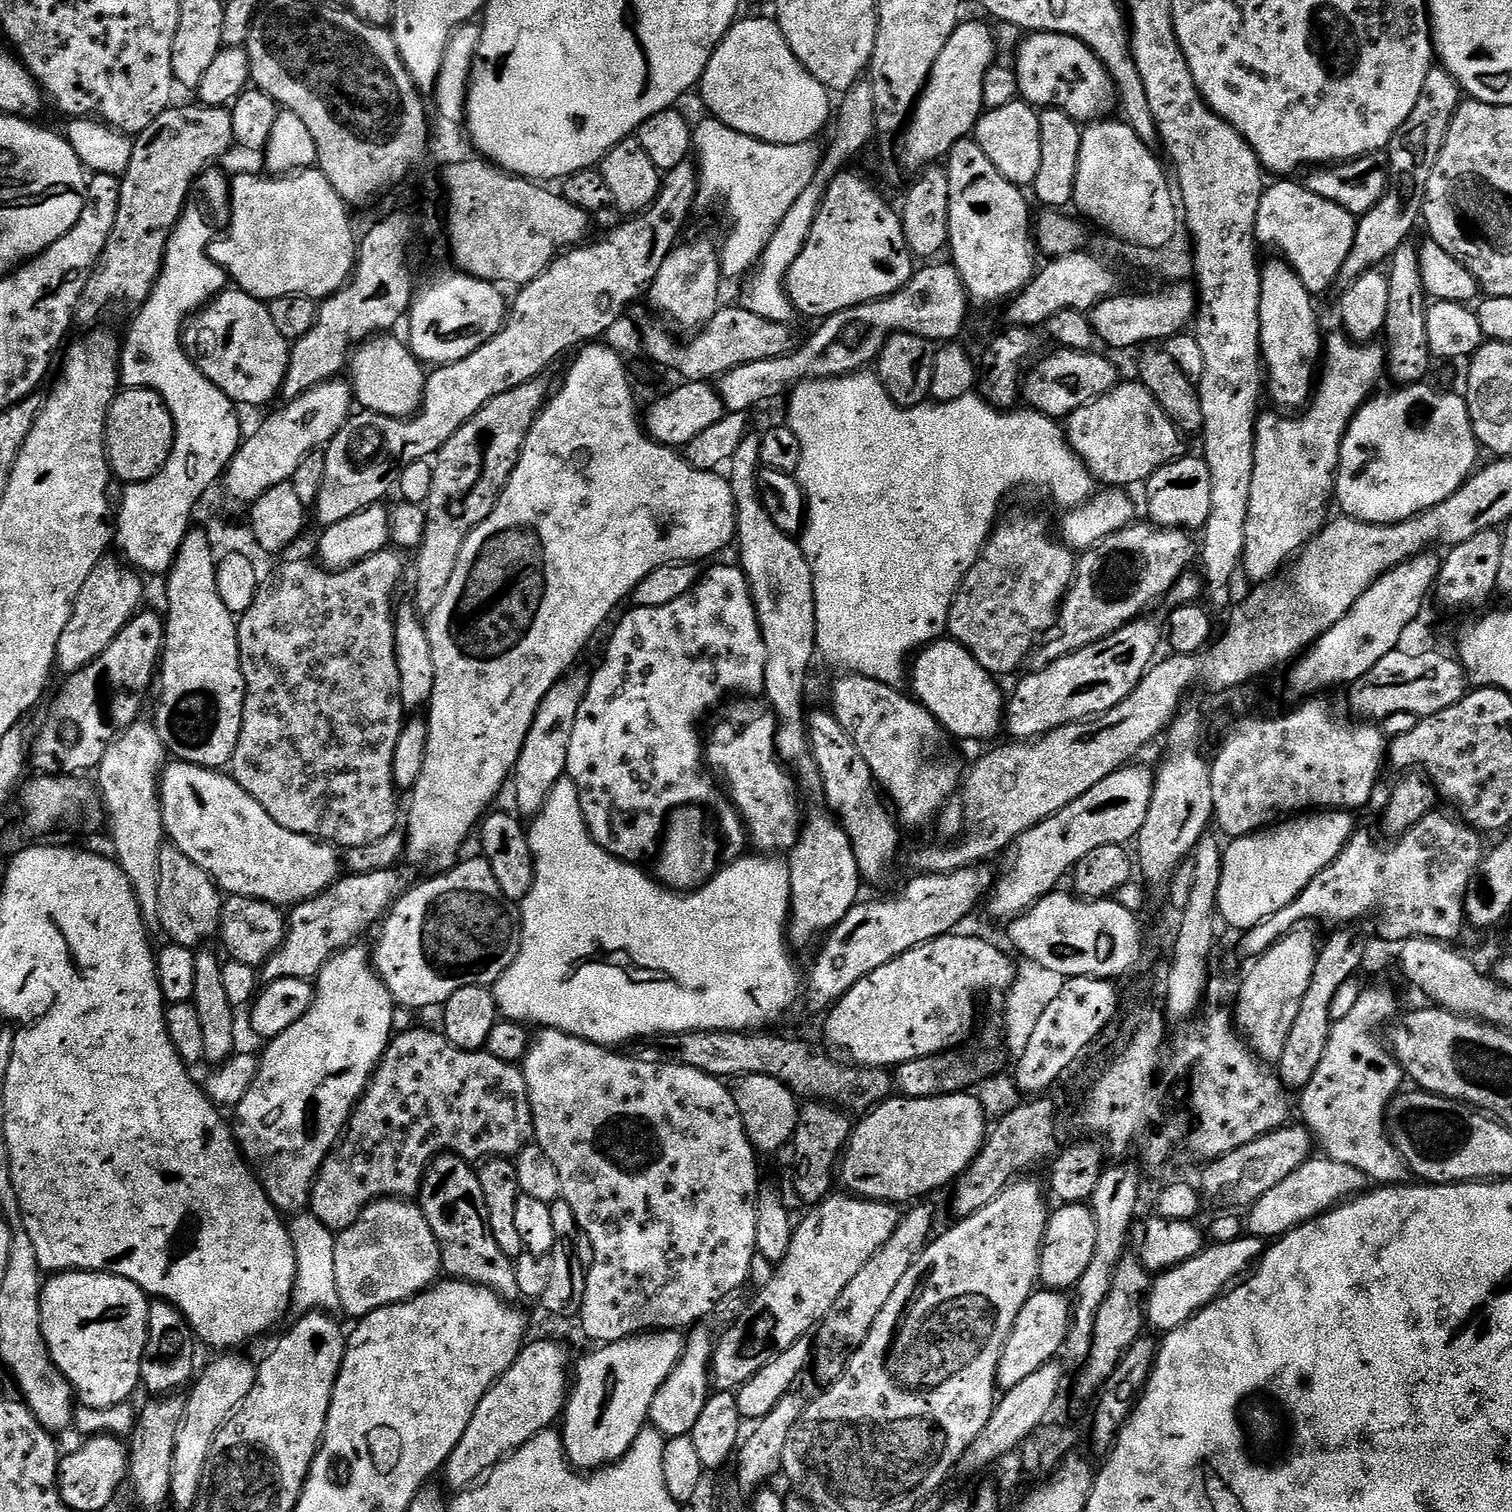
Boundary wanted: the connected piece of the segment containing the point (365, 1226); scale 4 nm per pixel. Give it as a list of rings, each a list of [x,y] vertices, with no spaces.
[[[408,1198],[376,1200],[361,1210],[358,1222],[336,1236],[334,1246],[334,1282],[338,1286],[340,1308],[355,1318],[363,1318],[382,1306],[397,1304],[425,1292],[441,1275],[440,1247],[430,1222],[426,1222],[419,1203]]]

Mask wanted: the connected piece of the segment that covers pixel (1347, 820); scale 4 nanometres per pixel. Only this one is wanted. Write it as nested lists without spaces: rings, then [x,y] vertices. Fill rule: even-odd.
[[[1316,810],[1311,814],[1297,814],[1283,822],[1277,822],[1259,832],[1251,832],[1249,836],[1238,836],[1231,841],[1232,845],[1224,848],[1224,865],[1222,866],[1222,882],[1218,890],[1218,916],[1232,928],[1247,930],[1268,920],[1278,910],[1290,906],[1312,879],[1337,856],[1352,833],[1357,831],[1358,824],[1352,821],[1353,813],[1348,810]]]

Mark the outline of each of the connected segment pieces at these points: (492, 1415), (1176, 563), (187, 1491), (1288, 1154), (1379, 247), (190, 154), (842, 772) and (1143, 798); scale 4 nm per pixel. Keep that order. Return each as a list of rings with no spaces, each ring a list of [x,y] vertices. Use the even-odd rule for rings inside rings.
[[[552,1340],[525,1343],[514,1366],[494,1382],[494,1386],[478,1402],[466,1434],[454,1446],[450,1458],[443,1466],[442,1476],[455,1490],[467,1490],[489,1470],[496,1467],[505,1456],[512,1455],[539,1432],[551,1429],[561,1419],[570,1391],[570,1360],[568,1352]]]
[[[1133,522],[1127,528],[1118,530],[1102,542],[1087,549],[1077,559],[1076,576],[1068,592],[1064,595],[1064,602],[1060,605],[1060,615],[1054,631],[1031,653],[1030,664],[1033,669],[1042,669],[1048,664],[1071,652],[1082,650],[1108,635],[1114,634],[1118,629],[1126,626],[1132,620],[1143,617],[1149,611],[1155,600],[1163,601],[1168,592],[1178,582],[1180,576],[1189,571],[1188,568],[1198,556],[1197,541],[1192,541],[1187,531],[1183,528],[1160,528],[1151,522]]]
[[[220,1354],[217,1360],[199,1369],[198,1375],[187,1389],[184,1413],[178,1426],[178,1438],[174,1438],[174,1466],[172,1467],[171,1503],[184,1510],[191,1509],[196,1501],[198,1486],[202,1482],[202,1470],[210,1454],[210,1446],[220,1432],[220,1427],[240,1408],[240,1403],[254,1390],[257,1365],[251,1364],[244,1354]]]
[[[1295,1122],[1289,1123],[1287,1126],[1283,1128],[1275,1128],[1272,1132],[1267,1132],[1266,1134],[1262,1134],[1258,1138],[1254,1138],[1254,1142],[1246,1142],[1246,1146],[1238,1146],[1234,1150],[1230,1150],[1225,1156],[1221,1156],[1218,1160],[1213,1160],[1211,1163],[1207,1165],[1208,1168],[1205,1170],[1204,1173],[1200,1176],[1200,1184],[1198,1183],[1198,1191],[1203,1197],[1205,1201],[1208,1200],[1212,1204],[1224,1204],[1220,1206],[1227,1206],[1229,1209],[1232,1210],[1240,1210],[1243,1209],[1245,1206],[1250,1206],[1252,1203],[1254,1203],[1258,1198],[1262,1198],[1262,1194],[1266,1194],[1266,1190],[1270,1190],[1273,1188],[1273,1186],[1278,1186],[1278,1182],[1282,1182],[1286,1178],[1286,1174],[1294,1174],[1294,1170],[1298,1170],[1298,1166],[1302,1166],[1306,1163],[1307,1160],[1313,1155],[1314,1149],[1312,1149],[1312,1146],[1314,1148],[1314,1136],[1312,1132],[1308,1130],[1308,1128],[1301,1126],[1299,1123],[1298,1125],[1295,1124]]]
[[[1442,66],[1430,69],[1426,74],[1426,82],[1422,82],[1422,94],[1418,94],[1418,102],[1414,102],[1414,110],[1410,110],[1410,118],[1406,118],[1406,122],[1398,126],[1394,138],[1388,143],[1388,189],[1370,211],[1357,219],[1354,246],[1350,246],[1346,262],[1342,262],[1341,281],[1351,282],[1364,272],[1379,269],[1395,254],[1398,246],[1409,241],[1411,236],[1408,235],[1415,230],[1416,224],[1418,228],[1424,211],[1426,186],[1430,182],[1434,162],[1438,162],[1438,154],[1442,154],[1450,122],[1460,103],[1460,83]]]
[[[199,102],[185,108],[167,108],[135,137],[130,166],[120,182],[118,218],[114,220],[108,244],[76,307],[77,325],[92,328],[107,308],[116,308],[119,304],[139,306],[147,302],[164,265],[170,234],[176,229],[196,181],[231,148],[234,148],[231,111],[227,107],[210,108]]]
[[[831,711],[812,712],[807,717],[807,725],[811,756],[815,758],[821,778],[824,780],[823,799],[828,799],[827,807],[835,813],[845,834],[849,836],[861,877],[865,881],[880,880],[891,870],[892,863],[900,852],[900,832],[896,829],[897,817],[882,799],[870,766],[866,766],[866,758],[862,758],[862,753],[859,752],[847,728],[838,723]]]
[[[1125,766],[1102,778],[1102,782],[1086,790],[1082,798],[1074,798],[1070,806],[1026,830],[1026,834],[1003,853],[1004,869],[998,872],[998,879],[986,900],[986,908],[988,904],[988,912],[994,919],[1011,922],[1042,897],[1057,891],[1059,884],[1056,883],[1063,876],[1065,879],[1086,854],[1098,850],[1098,846],[1128,846],[1135,841],[1142,830],[1142,822],[1146,822],[1146,810],[1150,810],[1150,798],[1156,786],[1151,767],[1136,767]]]

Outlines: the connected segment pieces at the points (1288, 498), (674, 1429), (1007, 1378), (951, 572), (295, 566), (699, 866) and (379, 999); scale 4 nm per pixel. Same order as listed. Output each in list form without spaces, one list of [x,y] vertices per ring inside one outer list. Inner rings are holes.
[[[1337,330],[1329,340],[1327,337],[1324,373],[1321,376],[1319,373],[1318,387],[1302,414],[1281,414],[1271,410],[1272,412],[1265,411],[1259,417],[1254,454],[1254,482],[1250,486],[1248,542],[1242,561],[1243,575],[1256,580],[1252,582],[1271,581],[1279,573],[1276,571],[1284,563],[1287,565],[1305,544],[1309,544],[1329,519],[1328,503],[1331,505],[1334,500],[1336,468],[1340,465],[1340,447],[1344,435],[1348,433],[1348,423],[1377,391],[1376,383],[1386,376],[1386,352],[1378,345],[1376,342],[1357,342],[1343,331]]]
[[[704,1326],[693,1327],[684,1336],[684,1349],[674,1370],[670,1370],[670,1378],[666,1378],[662,1386],[658,1386],[658,1394],[654,1394],[654,1402],[650,1402],[648,1424],[658,1429],[669,1440],[679,1436],[691,1436],[699,1415],[706,1407],[710,1395],[713,1347],[714,1336],[711,1336]]]
[[[1037,1290],[1031,1298],[1018,1310],[1018,1318],[1014,1318],[1014,1326],[1010,1330],[1010,1338],[1006,1338],[1006,1346],[1002,1350],[1002,1358],[996,1371],[997,1389],[1007,1390],[1018,1386],[1022,1378],[1034,1374],[1042,1366],[1057,1359],[1061,1355],[1064,1342],[1068,1337],[1068,1327],[1072,1321],[1073,1301],[1068,1300],[1060,1290]]]
[[[861,370],[853,372],[851,376],[836,376],[833,380],[806,380],[791,389],[790,397],[792,401],[788,404],[788,420],[786,420],[787,427],[794,430],[794,434],[798,434],[798,442],[802,446],[802,462],[798,466],[798,470],[794,473],[797,480],[804,488],[804,498],[806,501],[806,527],[803,529],[802,547],[804,556],[808,560],[808,565],[812,571],[812,581],[814,582],[814,594],[816,595],[816,646],[819,655],[824,656],[824,660],[828,664],[833,664],[834,667],[840,668],[841,673],[851,674],[853,676],[865,676],[866,678],[874,678],[880,680],[884,684],[893,686],[903,685],[903,680],[906,680],[906,669],[909,667],[909,657],[917,650],[924,647],[926,644],[931,644],[934,640],[939,640],[947,633],[948,630],[948,615],[952,609],[952,603],[956,597],[957,590],[960,589],[961,582],[966,578],[966,574],[974,566],[974,562],[980,557],[980,552],[984,549],[984,543],[988,541],[989,536],[992,535],[994,525],[997,523],[998,517],[1001,515],[1000,503],[1011,494],[1015,488],[1037,488],[1044,496],[1049,496],[1056,504],[1061,504],[1061,509],[1071,510],[1081,504],[1091,500],[1094,495],[1094,481],[1092,475],[1088,472],[1088,467],[1083,464],[1078,458],[1078,454],[1074,454],[1074,450],[1068,445],[1068,438],[1063,427],[1060,428],[1055,419],[1050,416],[1043,416],[1040,412],[1031,410],[1001,410],[995,408],[992,404],[987,404],[984,397],[979,394],[970,396],[963,396],[954,402],[946,402],[945,404],[938,404],[935,402],[925,402],[917,404],[915,408],[902,408],[896,404],[891,398],[890,394],[884,388],[884,384],[880,381],[879,375],[873,374],[871,371]]]
[[[385,550],[367,556],[362,562],[358,562],[353,568],[343,568],[340,572],[333,572],[319,563],[311,564],[308,560],[292,560],[289,564],[284,564],[269,580],[265,579],[260,587],[256,590],[256,597],[250,606],[250,610],[246,610],[238,620],[238,642],[240,643],[240,657],[244,663],[244,709],[242,710],[242,730],[238,738],[238,746],[232,755],[232,763],[230,765],[230,774],[238,782],[238,786],[242,786],[242,790],[246,790],[246,794],[250,794],[250,798],[254,798],[254,802],[258,802],[258,806],[262,806],[262,810],[266,810],[266,814],[270,814],[270,818],[274,818],[274,822],[278,822],[278,826],[286,826],[286,830],[297,832],[303,836],[310,836],[313,840],[322,840],[325,844],[331,844],[340,850],[349,848],[361,848],[362,846],[370,846],[374,842],[382,842],[382,838],[386,838],[391,832],[397,831],[399,822],[402,820],[402,804],[396,801],[398,789],[396,787],[396,767],[394,766],[394,750],[398,742],[398,734],[402,734],[404,729],[404,721],[406,719],[406,709],[402,706],[402,698],[398,694],[398,662],[396,661],[396,621],[394,619],[394,603],[392,604],[392,595],[396,592],[396,587],[400,584],[400,575],[404,572],[404,560],[400,556],[401,553],[396,550]]]
[[[700,806],[678,808],[666,821],[664,835],[660,841],[658,855],[655,857],[655,879],[666,888],[675,888],[677,892],[690,892],[701,888],[718,871],[716,859],[720,848],[714,837],[708,833],[708,820],[704,817],[705,809]]]
[[[361,946],[345,948],[329,958],[314,978],[314,995],[310,1010],[273,1040],[267,1041],[264,1056],[259,1057],[260,1069],[246,1090],[246,1098],[235,1105],[234,1135],[248,1167],[266,1190],[270,1202],[281,1214],[300,1214],[309,1207],[312,1184],[324,1159],[340,1143],[348,1119],[368,1089],[376,1065],[394,1035],[392,1019],[398,1013],[390,990],[381,982],[372,966],[369,949]]]

